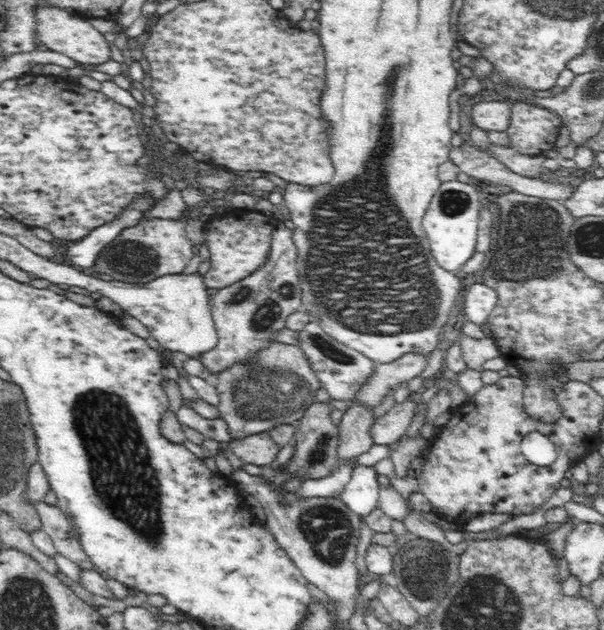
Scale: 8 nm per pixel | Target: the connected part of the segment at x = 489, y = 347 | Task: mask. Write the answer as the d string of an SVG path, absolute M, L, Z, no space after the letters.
M458 333L456 339L461 346L462 356L467 369L483 372L483 364L485 362L501 356L499 347L497 347L497 343L492 338L486 337L483 340L476 340Z

